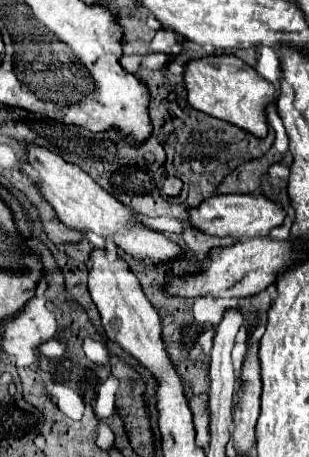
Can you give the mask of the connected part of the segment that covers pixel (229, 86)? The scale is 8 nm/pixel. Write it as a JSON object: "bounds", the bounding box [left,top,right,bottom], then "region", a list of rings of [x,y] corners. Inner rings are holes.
{"bounds":[185,57,275,137],"region":[[[203,57],[185,65],[185,87],[191,107],[223,119],[255,137],[267,137],[267,107],[275,103],[275,87],[239,57]]]}

